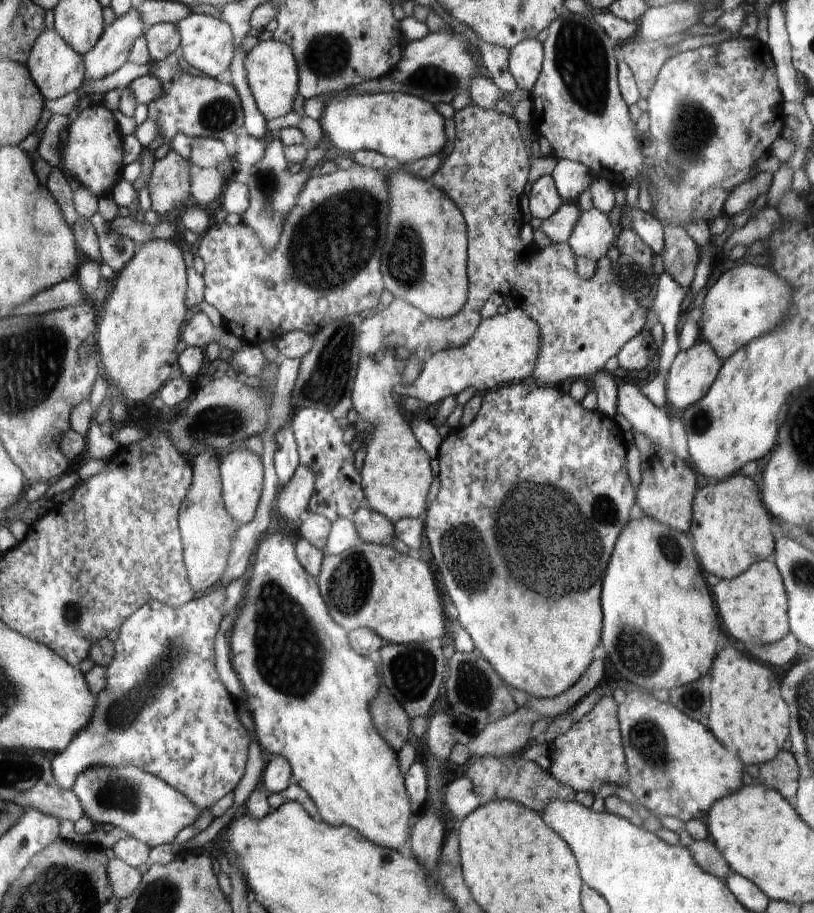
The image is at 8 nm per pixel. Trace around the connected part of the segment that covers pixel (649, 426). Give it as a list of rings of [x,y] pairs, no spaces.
[[[623,383],[617,387],[617,414],[622,414],[630,424],[632,432],[641,432],[658,445],[658,450],[675,452],[670,435],[670,419],[666,413],[654,406],[638,385]]]

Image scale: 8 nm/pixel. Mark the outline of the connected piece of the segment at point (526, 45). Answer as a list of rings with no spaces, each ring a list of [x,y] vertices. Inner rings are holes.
[[[537,38],[521,40],[511,48],[508,64],[517,87],[530,94],[541,76],[544,62],[545,48]]]

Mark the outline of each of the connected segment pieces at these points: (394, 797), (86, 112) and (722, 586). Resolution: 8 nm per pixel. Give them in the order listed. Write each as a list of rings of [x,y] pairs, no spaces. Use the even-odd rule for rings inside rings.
[[[275,531],[274,534],[270,535],[265,534],[261,538],[250,563],[254,564],[254,566],[248,568],[245,596],[239,603],[242,606],[242,612],[239,614],[232,632],[229,632],[227,636],[233,670],[236,670],[236,674],[240,676],[242,686],[248,692],[250,712],[252,712],[252,718],[254,718],[256,724],[255,736],[257,736],[262,749],[283,756],[290,763],[293,783],[300,785],[309,793],[317,804],[323,820],[329,825],[348,825],[355,828],[369,841],[373,841],[374,844],[398,850],[410,838],[410,802],[408,802],[409,794],[406,794],[407,788],[404,788],[404,776],[402,776],[399,767],[398,753],[383,739],[383,736],[380,736],[371,715],[371,703],[377,698],[381,690],[384,690],[384,688],[381,688],[380,672],[376,669],[374,661],[367,655],[356,652],[351,647],[349,633],[331,616],[328,605],[321,595],[318,580],[306,570],[299,560],[296,560],[297,555],[294,549],[294,544],[288,538],[284,538],[284,535],[279,531]]]
[[[103,105],[89,106],[79,111],[75,122],[68,124],[67,138],[61,141],[60,168],[72,173],[80,182],[97,197],[109,194],[122,176],[122,159],[124,146],[120,134],[116,134],[116,122],[112,112]]]
[[[773,560],[754,563],[736,578],[720,579],[713,590],[719,618],[734,638],[750,644],[767,645],[782,640],[790,632],[785,586]]]

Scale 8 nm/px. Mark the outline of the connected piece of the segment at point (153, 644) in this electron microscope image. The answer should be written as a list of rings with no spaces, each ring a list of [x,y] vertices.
[[[226,588],[214,589],[214,592],[204,593],[200,596],[195,596],[188,603],[179,606],[178,608],[171,607],[162,601],[154,600],[150,604],[145,604],[146,608],[140,608],[140,612],[133,612],[119,628],[118,638],[113,642],[115,653],[113,654],[112,662],[106,668],[106,688],[96,694],[98,696],[98,704],[95,709],[95,716],[91,722],[75,737],[72,744],[66,750],[56,754],[54,760],[50,760],[53,775],[56,777],[54,782],[58,783],[63,789],[71,789],[76,782],[76,778],[81,772],[89,770],[92,767],[123,767],[132,765],[139,769],[144,769],[146,772],[152,773],[154,776],[160,777],[169,785],[173,785],[178,792],[185,793],[187,797],[200,810],[210,810],[220,798],[224,798],[226,794],[230,794],[236,784],[240,782],[240,778],[244,776],[244,766],[248,760],[248,732],[244,730],[244,726],[240,724],[238,716],[236,716],[236,706],[228,694],[228,690],[224,688],[224,684],[218,678],[216,666],[214,666],[214,638],[220,626],[220,620],[224,618],[224,598],[226,596]]]

